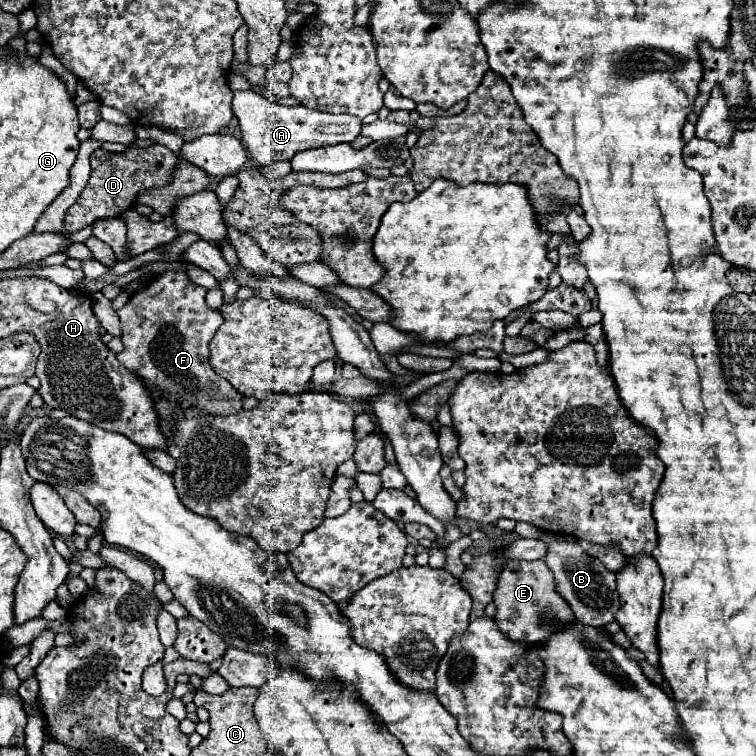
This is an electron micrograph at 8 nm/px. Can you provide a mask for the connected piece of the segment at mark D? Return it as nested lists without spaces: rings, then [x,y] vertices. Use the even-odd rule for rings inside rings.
[[[151,145],[147,149],[131,147],[123,155],[115,155],[105,149],[95,149],[89,159],[91,159],[89,183],[81,191],[79,199],[69,207],[63,219],[63,227],[69,233],[77,233],[97,219],[119,215],[123,209],[135,205],[135,197],[141,189],[161,187],[169,183],[169,177],[179,161],[179,157],[163,145]]]

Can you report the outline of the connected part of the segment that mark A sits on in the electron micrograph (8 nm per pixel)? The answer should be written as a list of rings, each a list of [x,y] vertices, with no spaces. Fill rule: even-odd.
[[[253,89],[233,91],[233,113],[239,119],[239,127],[243,135],[241,141],[243,145],[247,145],[247,151],[257,167],[269,167],[279,161],[289,161],[297,151],[303,149],[353,141],[361,129],[359,117],[311,111],[303,105],[283,107]]]

